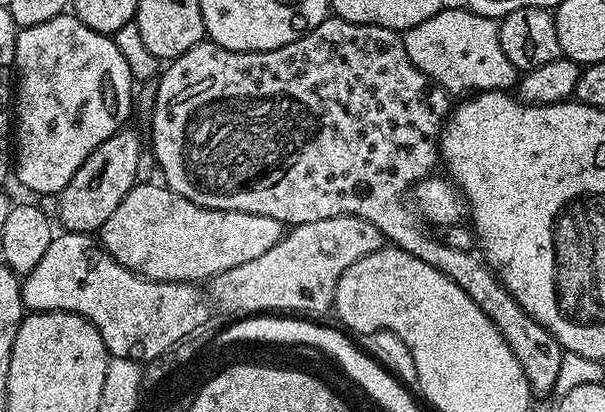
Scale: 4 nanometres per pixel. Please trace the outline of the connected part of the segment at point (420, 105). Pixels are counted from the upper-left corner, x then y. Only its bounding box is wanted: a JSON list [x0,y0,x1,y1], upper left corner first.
[152,16,565,396]

